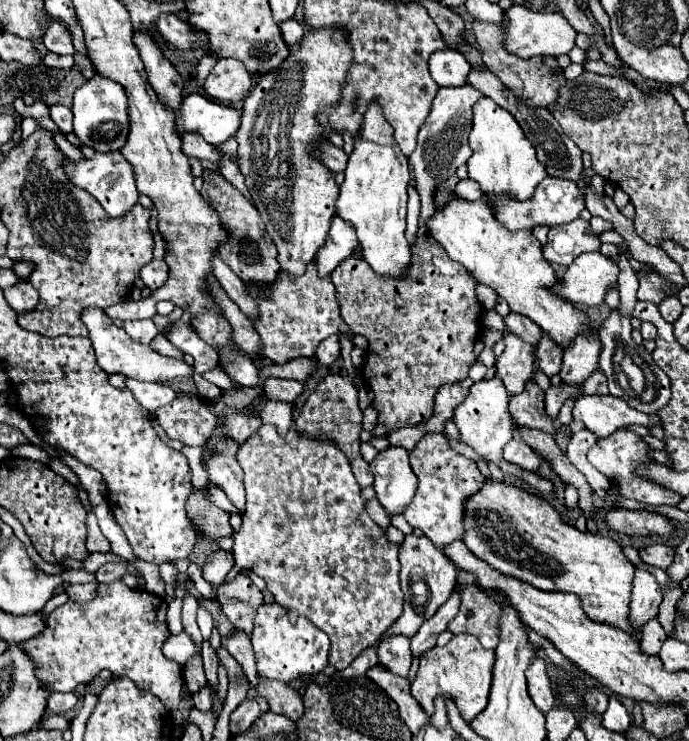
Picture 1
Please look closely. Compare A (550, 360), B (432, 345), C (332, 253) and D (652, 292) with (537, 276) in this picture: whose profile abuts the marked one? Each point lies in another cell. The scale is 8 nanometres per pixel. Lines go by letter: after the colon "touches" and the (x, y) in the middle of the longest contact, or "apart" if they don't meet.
A: touches (553, 340)
B: touches (451, 258)
C: apart
D: apart

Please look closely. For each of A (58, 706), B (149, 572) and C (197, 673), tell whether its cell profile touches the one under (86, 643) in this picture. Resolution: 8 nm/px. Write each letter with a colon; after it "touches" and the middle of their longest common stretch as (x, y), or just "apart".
A: touches (61, 691)
B: touches (153, 594)
C: touches (181, 675)

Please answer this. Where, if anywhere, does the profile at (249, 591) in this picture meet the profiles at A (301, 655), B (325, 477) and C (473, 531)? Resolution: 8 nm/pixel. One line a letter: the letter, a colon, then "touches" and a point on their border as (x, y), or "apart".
A: touches (254, 618)
B: touches (234, 578)
C: apart

